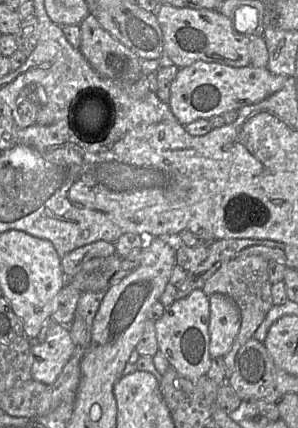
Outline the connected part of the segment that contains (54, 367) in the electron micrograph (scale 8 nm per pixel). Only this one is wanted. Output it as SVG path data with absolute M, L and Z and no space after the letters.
M55 323L43 342L31 345L31 376L43 384L55 382L74 353L69 327Z

